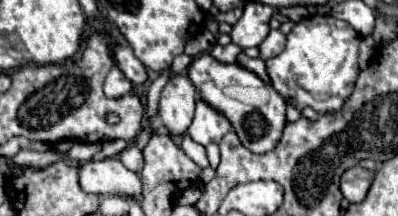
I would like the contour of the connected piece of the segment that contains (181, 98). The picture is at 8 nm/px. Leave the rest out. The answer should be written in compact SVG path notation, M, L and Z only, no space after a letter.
M187 75L171 77L169 83L163 87L159 101L159 117L167 127L169 135L179 137L187 133L193 121L195 99L195 87Z

